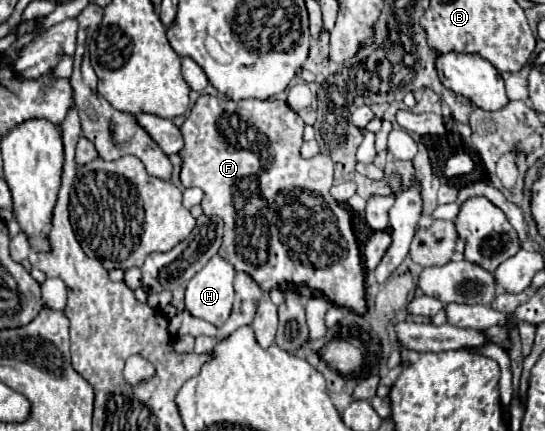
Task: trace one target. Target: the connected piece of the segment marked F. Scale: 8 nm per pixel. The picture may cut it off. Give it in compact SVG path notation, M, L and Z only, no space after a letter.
M200 95L180 133L184 137L180 181L184 187L200 187L204 191L204 213L218 215L224 221L224 241L218 251L222 259L230 261L236 271L246 271L262 291L270 291L282 283L304 283L334 304L352 309L358 315L366 313L366 275L352 217L328 193L332 187L332 159L326 153L312 159L300 155L304 121L286 101L232 101Z

